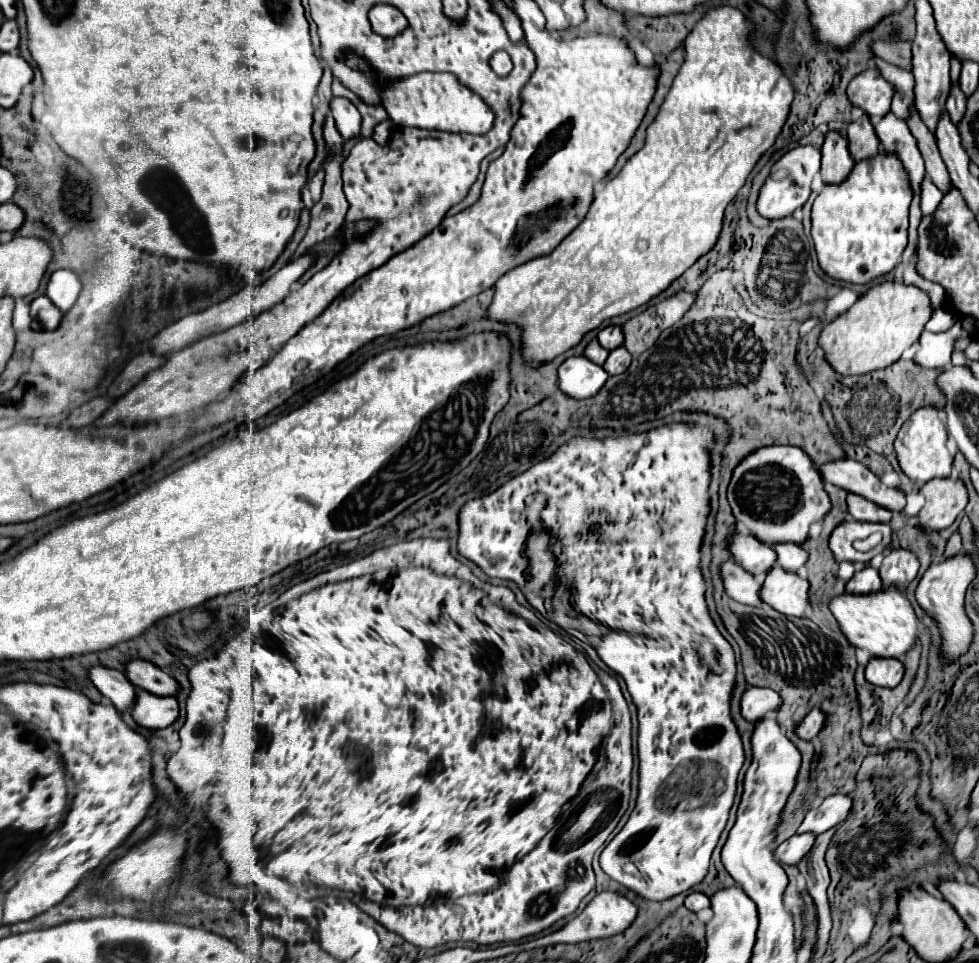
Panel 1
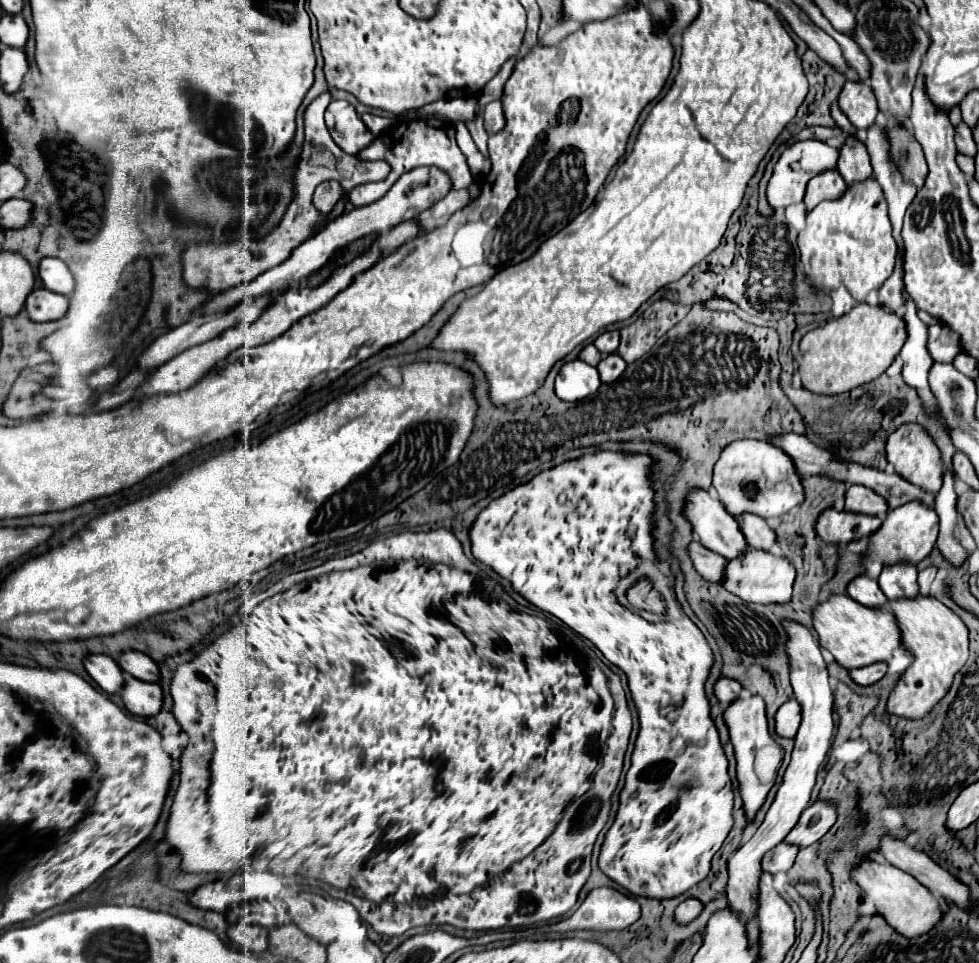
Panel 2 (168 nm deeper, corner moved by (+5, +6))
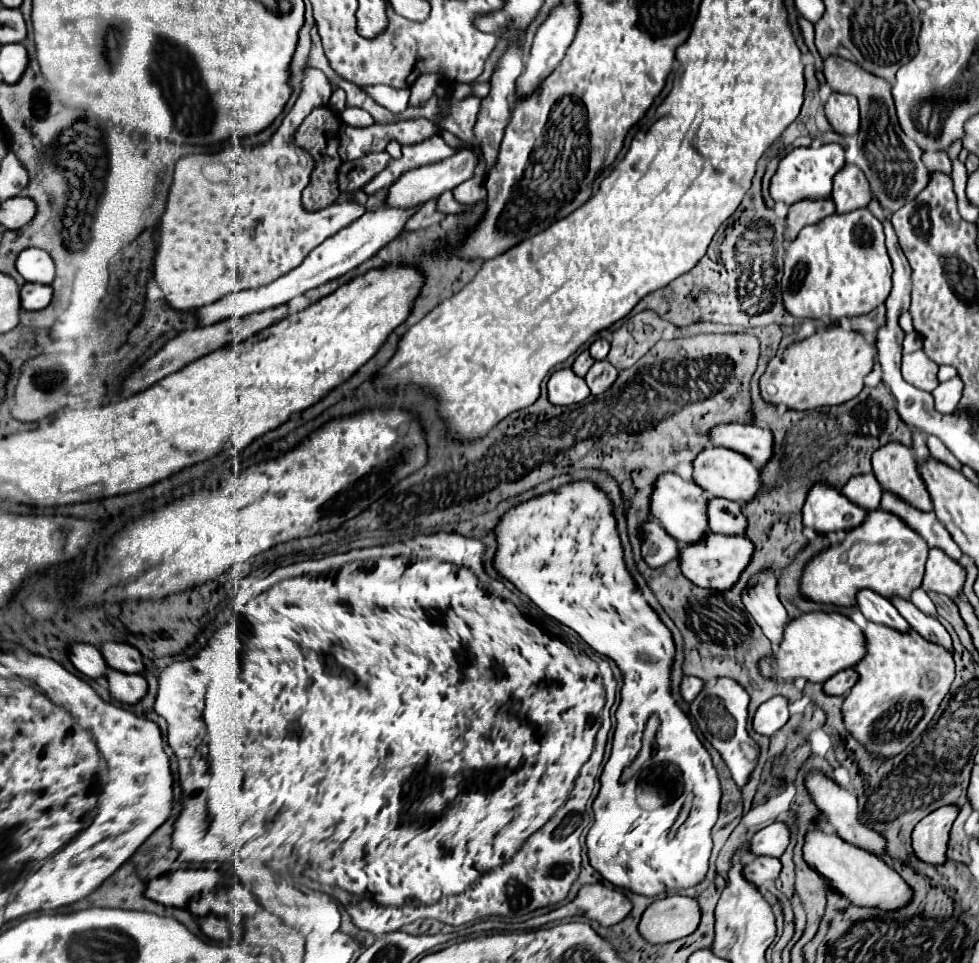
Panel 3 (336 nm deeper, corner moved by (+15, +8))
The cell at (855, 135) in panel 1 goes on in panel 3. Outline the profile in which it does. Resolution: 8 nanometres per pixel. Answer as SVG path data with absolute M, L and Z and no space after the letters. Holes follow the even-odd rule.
M845 163L845 167L833 177L833 193L831 193L837 211L853 211L857 207L867 207L871 199L869 183L863 171L855 163Z

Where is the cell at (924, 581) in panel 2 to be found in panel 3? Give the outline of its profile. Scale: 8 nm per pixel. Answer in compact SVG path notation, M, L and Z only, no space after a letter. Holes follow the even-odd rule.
M917 587L917 589L911 593L911 601L913 601L913 605L917 605L923 613L937 617L937 611L935 611L935 607L933 607L933 601L931 601L929 595L923 591L923 587Z

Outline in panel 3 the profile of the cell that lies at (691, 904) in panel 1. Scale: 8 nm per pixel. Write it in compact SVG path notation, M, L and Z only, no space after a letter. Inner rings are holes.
M671 895L653 901L639 923L639 933L651 943L669 943L697 929L701 919L699 905L691 897Z

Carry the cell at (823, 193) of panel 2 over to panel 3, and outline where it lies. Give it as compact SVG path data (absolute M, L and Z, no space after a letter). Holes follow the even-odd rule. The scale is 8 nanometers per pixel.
M831 197L825 199L801 199L789 207L787 227L789 227L789 241L797 237L801 227L819 223L823 217L835 213L835 203Z

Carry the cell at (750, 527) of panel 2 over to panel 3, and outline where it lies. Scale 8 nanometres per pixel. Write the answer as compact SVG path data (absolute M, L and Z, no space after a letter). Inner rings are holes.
M709 499L709 529L721 535L745 535L747 517L741 511L741 503Z

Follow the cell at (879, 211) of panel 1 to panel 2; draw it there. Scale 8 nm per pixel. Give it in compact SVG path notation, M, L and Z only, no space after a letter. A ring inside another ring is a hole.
M869 177L867 181L847 189L841 199L819 203L807 215L805 229L799 233L797 245L801 251L801 263L805 267L805 283L809 283L815 291L819 291L821 287L825 287L827 291L845 287L857 303L863 303L867 295L871 291L877 291L895 269L897 245L891 235L891 221L887 217L887 201L883 197L883 189L879 189L877 181Z

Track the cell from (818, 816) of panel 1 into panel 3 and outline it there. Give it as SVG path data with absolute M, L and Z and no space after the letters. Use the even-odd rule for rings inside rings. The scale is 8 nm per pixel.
M771 823L757 831L751 839L751 853L781 857L791 841L791 829L787 823Z

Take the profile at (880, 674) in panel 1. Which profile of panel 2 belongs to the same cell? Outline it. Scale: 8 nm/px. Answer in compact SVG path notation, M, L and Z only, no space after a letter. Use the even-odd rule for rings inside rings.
M873 663L873 665L867 665L867 667L861 667L861 669L855 669L851 671L851 679L857 683L857 685L873 685L877 683L879 679L883 679L883 675L887 673L887 665L885 663Z

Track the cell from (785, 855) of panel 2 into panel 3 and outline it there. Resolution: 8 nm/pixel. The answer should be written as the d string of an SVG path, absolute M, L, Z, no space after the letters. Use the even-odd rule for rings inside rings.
M755 855L743 869L745 879L753 881L757 887L763 881L773 881L777 879L777 875L781 873L781 861L777 857L769 857L769 855Z

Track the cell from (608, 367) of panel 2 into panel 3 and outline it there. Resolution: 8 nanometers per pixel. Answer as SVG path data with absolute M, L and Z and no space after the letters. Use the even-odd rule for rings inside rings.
M607 359L595 361L593 367L589 369L589 373L585 375L585 381L587 381L593 395L607 391L615 379L617 379L617 369Z

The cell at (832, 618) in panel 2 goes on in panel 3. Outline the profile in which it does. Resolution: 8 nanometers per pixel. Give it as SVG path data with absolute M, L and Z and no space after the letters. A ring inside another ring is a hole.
M811 611L787 623L785 641L773 651L771 657L761 661L761 673L767 677L775 675L781 681L795 681L803 677L807 681L821 683L843 669L855 667L865 657L865 653L865 633L847 615L837 611Z

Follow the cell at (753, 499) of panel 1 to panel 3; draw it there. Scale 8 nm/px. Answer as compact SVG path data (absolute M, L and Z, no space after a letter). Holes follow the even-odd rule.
M707 447L699 453L699 457L693 463L695 471L695 483L701 485L709 497L723 497L729 501L737 501L737 503L749 503L751 499L755 499L759 493L763 493L765 485L761 481L761 467L753 465L753 461L739 453L739 451L731 451L727 447Z

